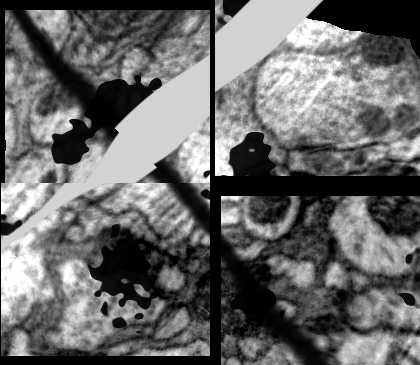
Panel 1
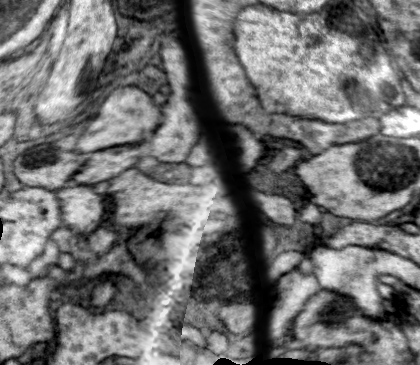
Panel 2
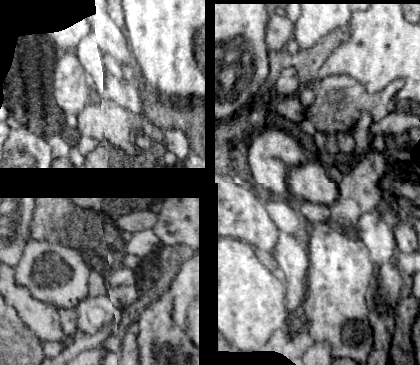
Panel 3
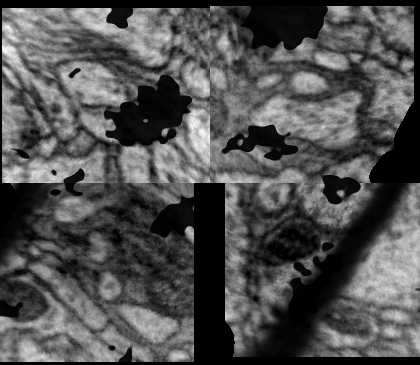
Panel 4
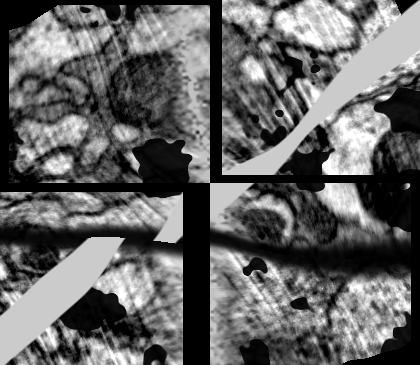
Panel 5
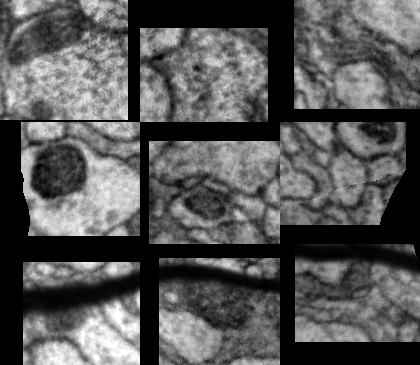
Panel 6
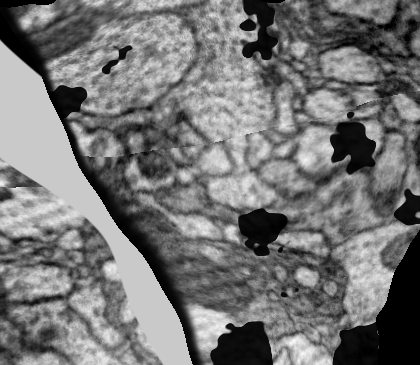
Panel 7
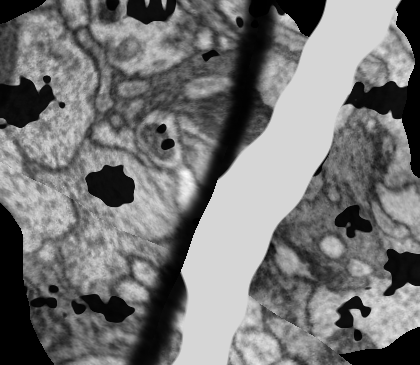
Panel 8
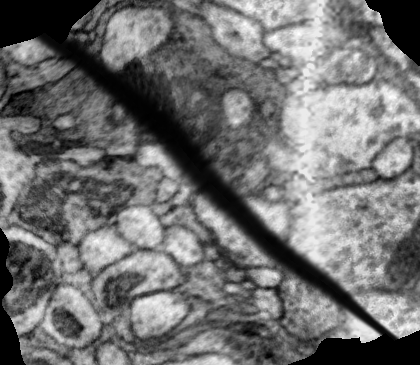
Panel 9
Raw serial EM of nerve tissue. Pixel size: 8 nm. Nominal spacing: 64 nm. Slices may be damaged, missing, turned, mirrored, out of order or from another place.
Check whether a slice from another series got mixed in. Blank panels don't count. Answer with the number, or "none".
3

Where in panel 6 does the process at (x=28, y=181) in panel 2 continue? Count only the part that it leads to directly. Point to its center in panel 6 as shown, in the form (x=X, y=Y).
(x=376, y=131)

